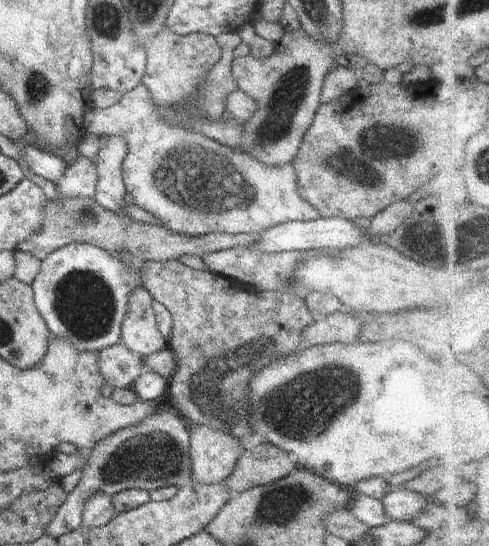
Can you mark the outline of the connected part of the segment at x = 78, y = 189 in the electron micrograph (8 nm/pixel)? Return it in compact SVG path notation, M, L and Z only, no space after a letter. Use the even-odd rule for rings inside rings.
M79 155L63 173L63 177L53 183L59 193L64 193L67 199L91 198L96 195L97 171L95 160Z

